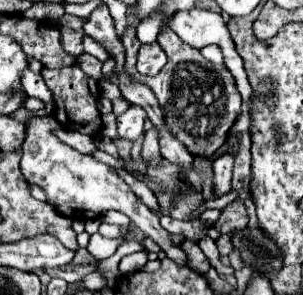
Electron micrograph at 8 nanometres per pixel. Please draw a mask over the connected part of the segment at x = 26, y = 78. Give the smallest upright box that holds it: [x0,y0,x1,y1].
[20,68,52,110]

